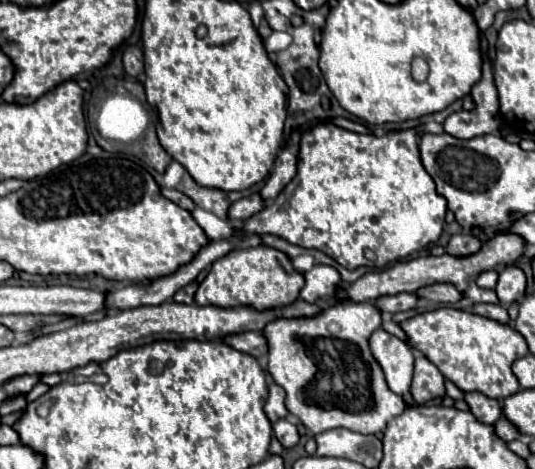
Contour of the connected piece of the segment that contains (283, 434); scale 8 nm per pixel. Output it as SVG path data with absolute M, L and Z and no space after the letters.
M285 418L281 422L275 422L273 430L275 430L277 440L283 444L283 448L293 448L299 442L299 430L297 430L297 426L291 424Z

